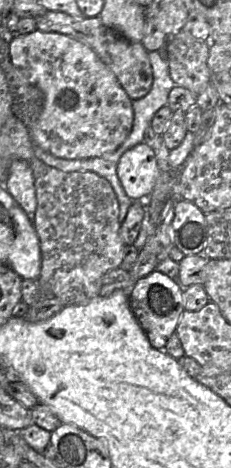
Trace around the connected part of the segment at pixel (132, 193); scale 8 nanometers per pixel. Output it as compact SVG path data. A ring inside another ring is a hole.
M145 143L127 150L118 161L117 175L129 198L139 202L147 199L159 177L154 151Z

